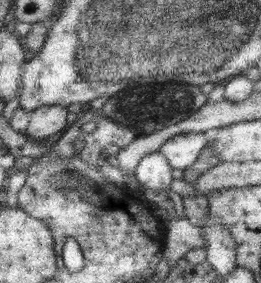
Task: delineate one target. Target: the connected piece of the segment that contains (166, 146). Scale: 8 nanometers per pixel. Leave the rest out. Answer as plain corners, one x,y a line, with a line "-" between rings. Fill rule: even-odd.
206,133
176,135
161,144
159,151
167,158
173,169
185,169
196,162
198,155
207,145
208,139

